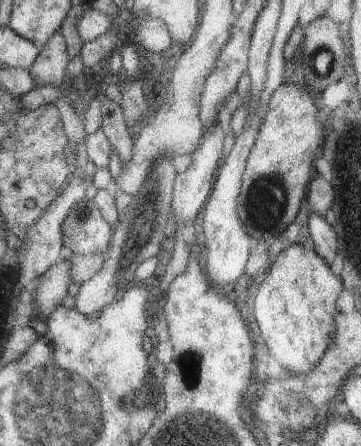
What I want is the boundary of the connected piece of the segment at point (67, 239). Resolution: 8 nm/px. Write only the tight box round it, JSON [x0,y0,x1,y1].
[60,199,112,255]

